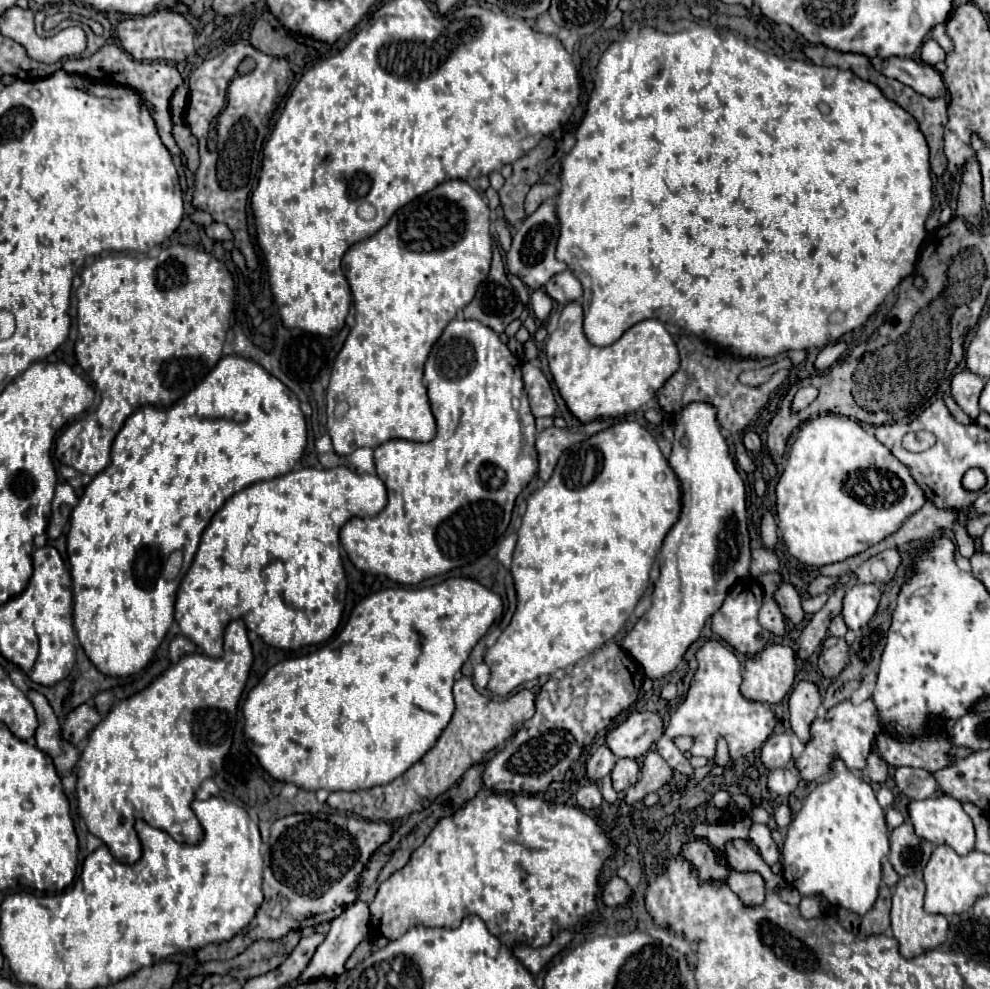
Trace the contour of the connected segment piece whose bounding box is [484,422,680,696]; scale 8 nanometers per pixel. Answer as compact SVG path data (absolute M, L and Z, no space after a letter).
M618 422L608 430L594 434L586 442L568 448L560 456L552 478L540 490L530 494L526 504L528 504L528 510L522 516L522 526L518 530L518 542L516 542L512 568L510 568L510 574L512 574L514 586L516 586L518 606L516 606L516 612L512 616L512 622L506 626L506 630L500 634L496 644L492 648L488 648L488 652L484 656L484 662L490 666L488 690L498 694L498 696L508 696L516 686L520 686L528 680L534 680L534 678L540 678L540 676L550 676L556 670L564 670L570 664L576 664L578 660L582 660L584 656L588 656L590 652L600 648L604 642L612 640L624 628L626 620L634 612L642 592L648 586L650 568L654 564L654 558L656 558L662 542L664 542L664 536L668 534L668 530L674 526L674 522L680 516L680 484L676 480L676 474L672 472L672 468L664 460L664 456L658 448L656 440L652 438L652 434L648 430L644 430L638 422Z

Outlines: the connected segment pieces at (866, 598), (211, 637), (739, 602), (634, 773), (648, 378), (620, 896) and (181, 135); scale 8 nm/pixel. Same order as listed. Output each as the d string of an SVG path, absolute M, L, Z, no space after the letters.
M856 584L848 588L844 596L842 616L850 630L858 630L870 622L880 602L880 590L876 584Z
M346 466L330 470L304 467L236 492L210 520L194 562L180 582L174 604L180 630L212 658L222 656L222 632L232 618L242 618L248 630L282 650L326 642L340 624L346 598L338 532L350 518L376 516L384 506L386 486L382 480L376 474L360 476Z
M740 578L730 590L724 604L712 614L712 632L726 640L740 654L756 654L760 652L768 640L770 632L758 624L758 610L764 602L764 590L756 578Z
M620 758L612 770L612 782L614 782L614 790L616 792L624 792L628 786L632 786L638 780L638 772L640 766L636 760L630 758Z
M578 302L564 306L560 322L548 338L546 352L558 392L580 422L592 422L602 416L618 418L640 410L680 366L678 348L660 320L642 320L634 324L622 340L612 346L592 346L582 332L582 306Z
M612 876L602 890L602 902L606 906L616 906L616 904L626 902L630 898L630 894L632 894L632 888L626 884L626 880Z
M174 124L172 136L174 136L178 148L182 150L184 158L186 158L188 170L196 172L198 170L198 140L194 138L194 134L184 124Z

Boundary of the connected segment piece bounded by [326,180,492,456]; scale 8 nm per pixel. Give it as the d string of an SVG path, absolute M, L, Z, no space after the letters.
M446 180L396 210L384 228L374 236L356 242L344 254L341 266L352 290L356 324L336 356L330 386L326 390L327 413L340 415L340 420L328 418L326 423L336 454L348 456L362 446L376 448L392 438L412 442L430 442L434 438L436 420L430 410L422 368L434 340L442 334L442 328L474 298L476 286L490 270L492 236L488 214L486 202L472 186L462 180Z

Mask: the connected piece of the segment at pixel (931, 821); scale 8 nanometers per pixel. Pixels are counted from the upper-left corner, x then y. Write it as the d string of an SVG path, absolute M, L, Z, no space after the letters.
M942 794L942 796L932 796L932 798L926 798L926 800L912 800L908 804L908 814L910 814L910 822L916 826L916 834L920 838L932 842L934 846L948 844L960 856L974 850L974 826L972 826L972 820L964 812L962 804L956 798Z

